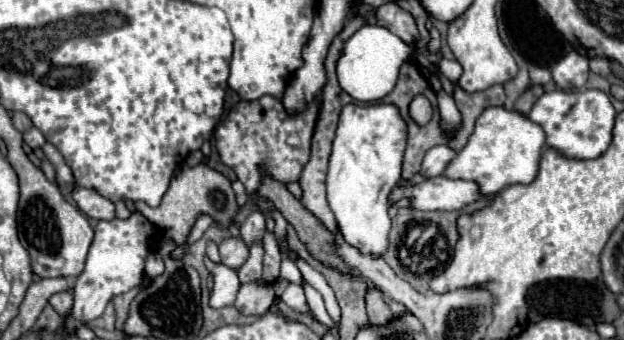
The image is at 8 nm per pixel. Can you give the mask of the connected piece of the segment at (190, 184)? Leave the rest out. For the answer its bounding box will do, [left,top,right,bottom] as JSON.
[136,163,240,259]

